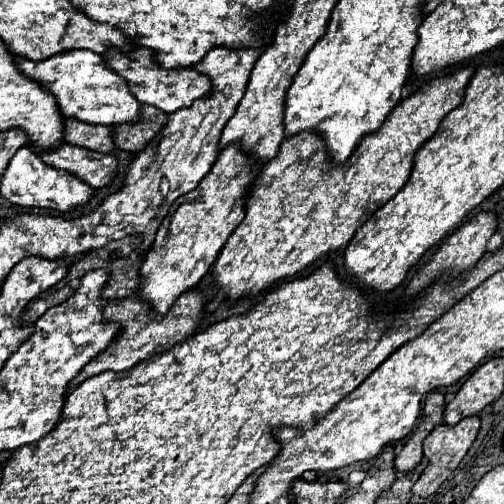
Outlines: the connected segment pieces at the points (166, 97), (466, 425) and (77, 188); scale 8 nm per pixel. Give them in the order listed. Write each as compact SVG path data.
M143 46L135 48L133 52L109 50L105 54L105 60L111 70L115 70L119 76L123 76L129 82L129 88L139 102L157 106L167 114L177 112L179 108L187 108L193 104L193 100L211 94L211 80L207 76L203 76L201 72L195 72L193 68L183 68L183 70L159 68L159 64L155 64L155 52Z
M469 416L463 418L457 426L447 426L447 424L439 424L435 426L435 430L425 438L423 448L425 448L425 458L429 460L429 466L423 470L421 478L413 484L413 494L419 498L429 498L431 494L435 494L441 484L453 476L453 470L459 466L459 462L463 460L463 456L467 454L467 450L471 448L471 444L477 438L477 430L479 430L479 418L477 416Z
M23 146L17 150L17 154L11 158L5 174L1 176L1 196L11 200L17 206L25 208L53 208L59 212L71 212L79 206L89 204L89 200L97 194L95 188L91 188L87 182L75 178L73 174L65 170L57 170L49 164L45 164L31 148Z

